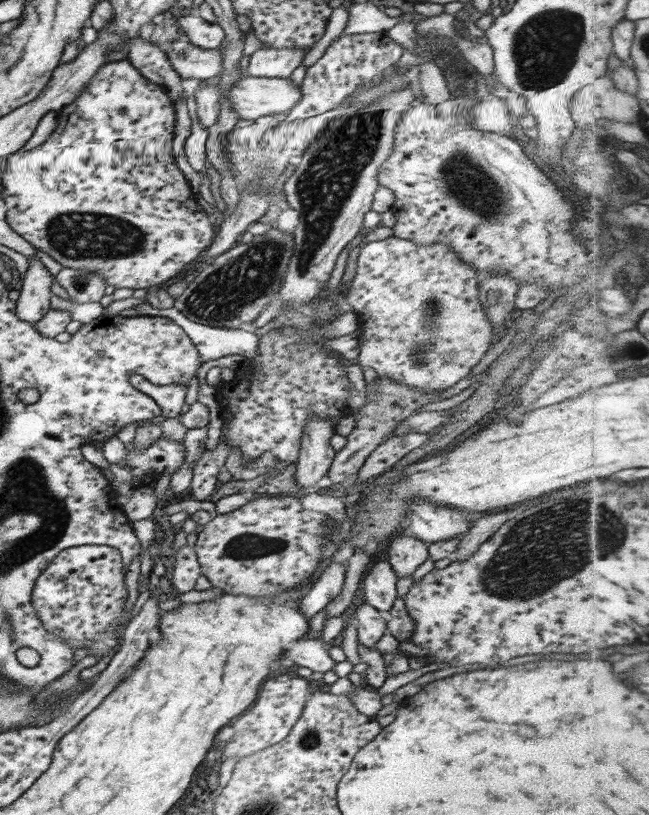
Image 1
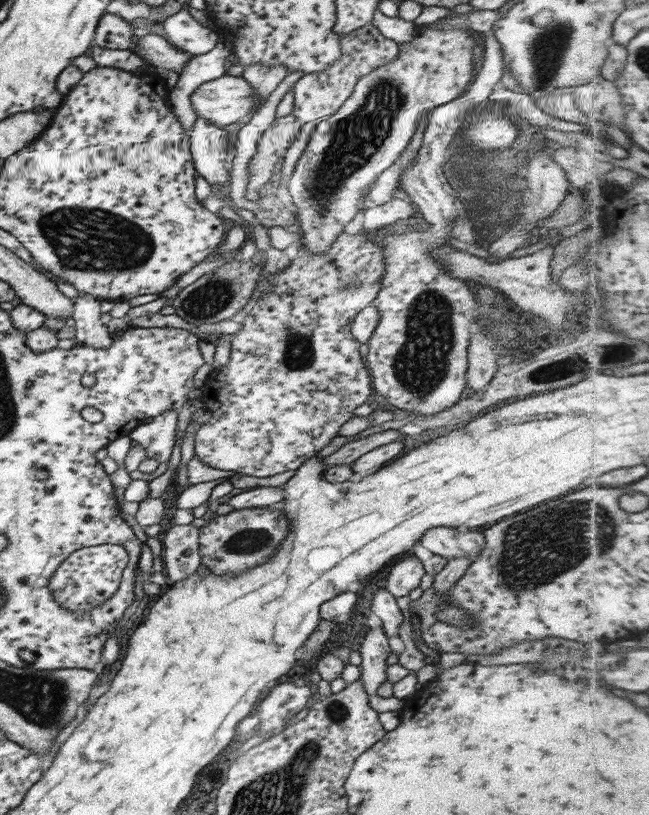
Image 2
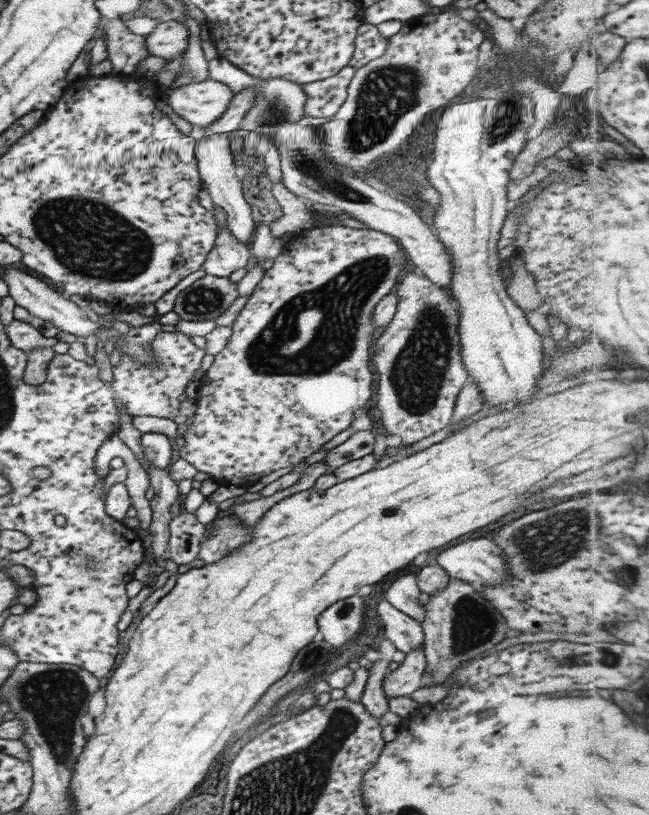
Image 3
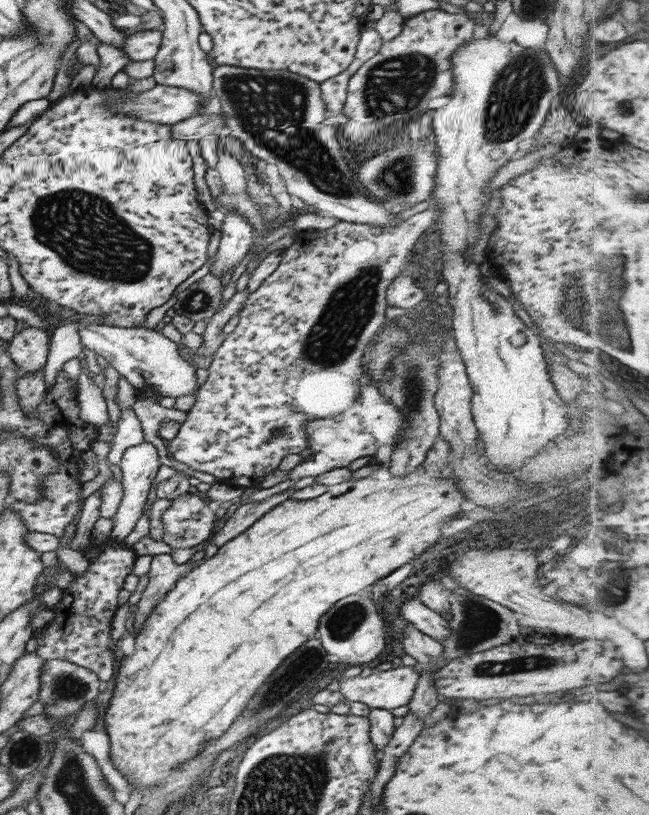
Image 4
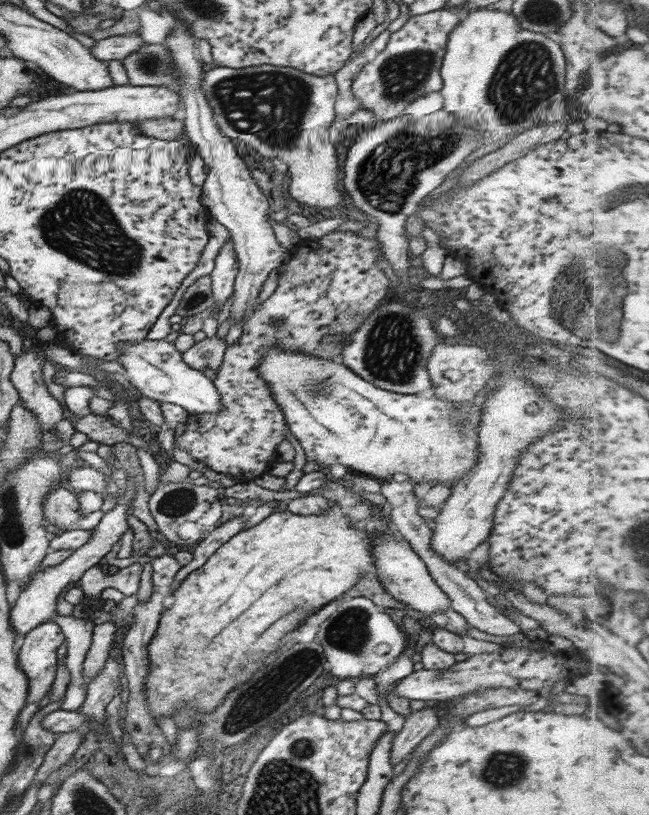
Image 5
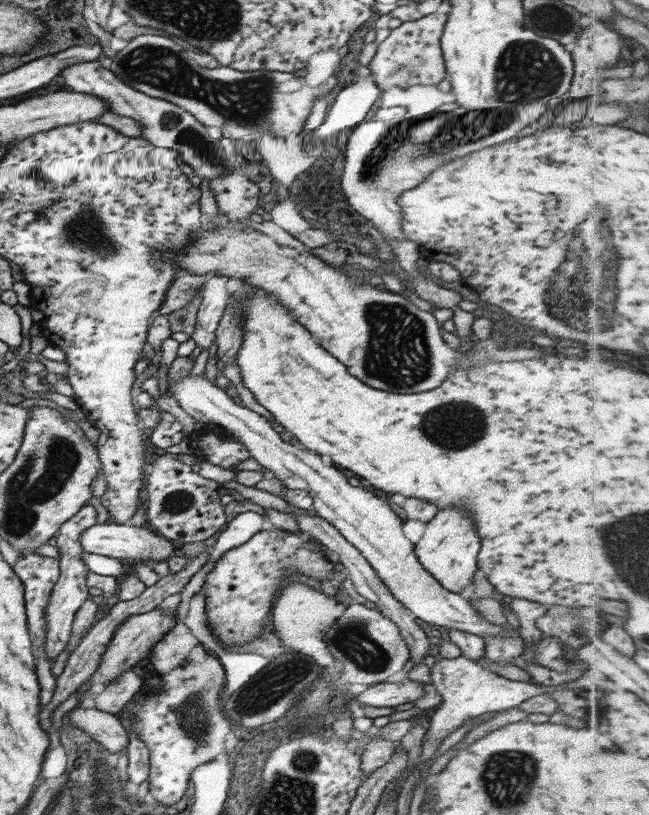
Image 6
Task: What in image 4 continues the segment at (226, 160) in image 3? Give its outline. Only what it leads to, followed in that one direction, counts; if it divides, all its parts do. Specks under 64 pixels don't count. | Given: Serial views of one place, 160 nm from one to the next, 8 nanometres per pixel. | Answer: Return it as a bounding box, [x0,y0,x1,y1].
[208,211,256,277]

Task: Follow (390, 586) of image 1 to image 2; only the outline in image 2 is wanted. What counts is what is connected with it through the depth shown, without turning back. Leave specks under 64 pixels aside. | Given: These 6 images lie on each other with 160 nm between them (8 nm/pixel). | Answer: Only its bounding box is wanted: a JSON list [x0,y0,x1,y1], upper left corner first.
[370,587,403,636]

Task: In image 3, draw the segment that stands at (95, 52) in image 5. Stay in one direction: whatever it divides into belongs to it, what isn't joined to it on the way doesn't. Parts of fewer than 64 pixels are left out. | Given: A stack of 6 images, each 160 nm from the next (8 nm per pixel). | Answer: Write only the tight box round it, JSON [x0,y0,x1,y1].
[144,18,189,58]

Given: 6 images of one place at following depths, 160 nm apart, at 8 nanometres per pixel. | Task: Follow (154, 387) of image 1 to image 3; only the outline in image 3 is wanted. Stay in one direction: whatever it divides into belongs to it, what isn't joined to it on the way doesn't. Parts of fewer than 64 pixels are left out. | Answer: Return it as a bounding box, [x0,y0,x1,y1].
[140,432,175,469]

